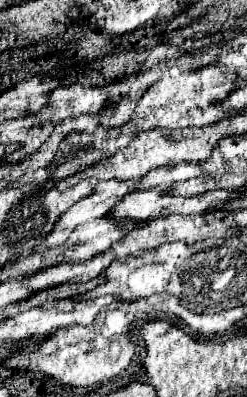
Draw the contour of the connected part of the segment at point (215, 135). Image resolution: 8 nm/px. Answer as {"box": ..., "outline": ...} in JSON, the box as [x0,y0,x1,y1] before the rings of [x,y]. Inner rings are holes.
{"box":[45,124,225,188],"outline":[[[213,124],[205,128],[195,128],[195,130],[167,130],[167,128],[155,128],[147,132],[139,132],[137,138],[117,152],[113,158],[103,160],[99,164],[93,164],[91,168],[83,170],[77,176],[59,180],[55,184],[47,184],[45,188],[67,188],[73,180],[89,180],[91,184],[99,180],[141,180],[149,170],[167,166],[167,164],[179,164],[179,162],[205,162],[211,156],[211,150],[217,146],[217,142],[225,136],[225,128]]]}

